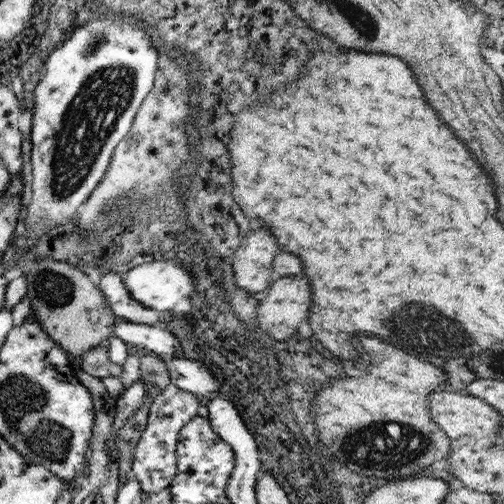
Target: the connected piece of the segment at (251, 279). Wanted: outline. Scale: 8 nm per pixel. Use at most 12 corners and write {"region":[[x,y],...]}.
{"region":[[256,230],[236,250],[236,284],[262,295],[275,280],[276,238]]}

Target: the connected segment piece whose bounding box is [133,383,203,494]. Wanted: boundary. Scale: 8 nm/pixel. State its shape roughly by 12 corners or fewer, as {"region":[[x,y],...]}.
{"region":[[159,393],[138,441],[133,472],[156,494],[177,473],[179,432],[198,414],[195,394]]}

